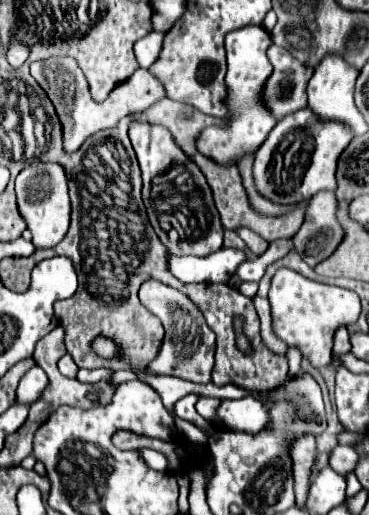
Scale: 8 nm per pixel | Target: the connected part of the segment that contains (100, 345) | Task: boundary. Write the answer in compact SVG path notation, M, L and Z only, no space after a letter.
M98 336L98 338L94 338L94 340L92 340L92 350L94 350L94 354L98 354L98 356L104 358L104 360L114 360L116 354L120 352L120 350L116 350L116 344L114 344L112 338L108 338L108 336Z

